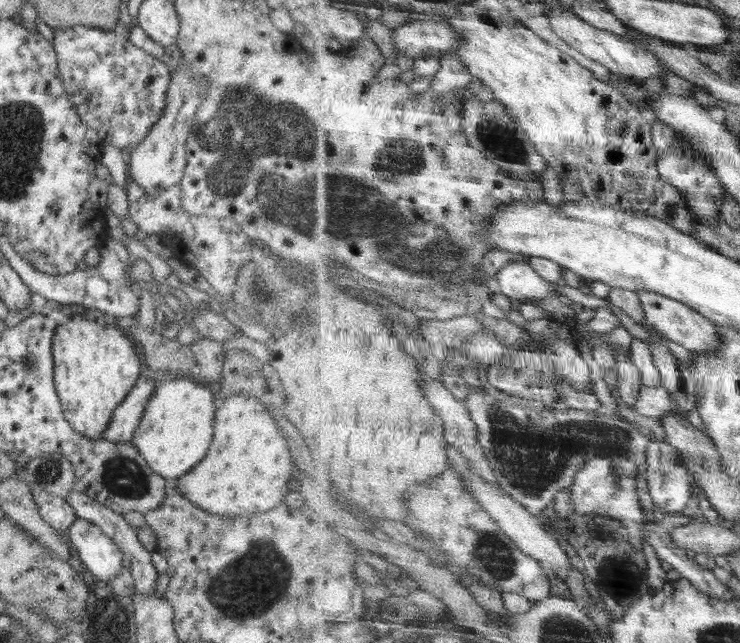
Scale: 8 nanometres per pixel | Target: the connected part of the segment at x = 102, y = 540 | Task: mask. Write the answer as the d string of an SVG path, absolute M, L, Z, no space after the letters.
M76 519L66 533L73 552L102 585L112 580L123 567L124 553L92 522Z

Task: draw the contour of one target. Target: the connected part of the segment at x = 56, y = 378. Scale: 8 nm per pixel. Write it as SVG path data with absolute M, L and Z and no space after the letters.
M73 314L72 320L58 325L52 338L53 381L58 393L64 419L83 437L98 440L112 420L114 410L122 404L127 392L144 371L144 362L136 356L126 332L110 323L102 326Z

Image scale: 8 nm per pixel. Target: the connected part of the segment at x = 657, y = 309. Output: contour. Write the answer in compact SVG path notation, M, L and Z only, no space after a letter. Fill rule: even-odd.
M636 291L642 300L642 304L646 310L645 327L655 328L668 339L682 344L692 352L696 353L716 353L722 347L722 338L719 328L713 320L702 315L698 310L691 308L689 305L683 304L680 300L675 300L670 296L661 293L652 293L650 291Z

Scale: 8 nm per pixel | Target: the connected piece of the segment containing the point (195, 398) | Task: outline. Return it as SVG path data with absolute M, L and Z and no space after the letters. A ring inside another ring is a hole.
M158 376L154 392L149 396L148 404L144 408L142 420L138 423L130 441L149 467L162 478L178 479L206 456L213 439L214 414L216 414L214 400L214 394L206 384L194 383L186 376L178 376L168 381L163 381Z

